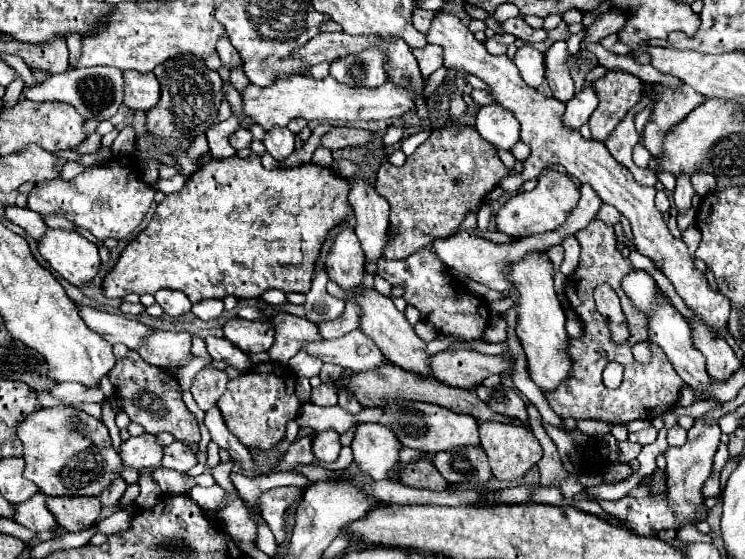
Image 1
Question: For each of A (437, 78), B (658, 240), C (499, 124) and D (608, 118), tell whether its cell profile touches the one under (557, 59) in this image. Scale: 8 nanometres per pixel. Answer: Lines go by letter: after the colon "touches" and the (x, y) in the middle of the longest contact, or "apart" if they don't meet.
A: apart
B: touches (559, 100)
C: apart
D: apart

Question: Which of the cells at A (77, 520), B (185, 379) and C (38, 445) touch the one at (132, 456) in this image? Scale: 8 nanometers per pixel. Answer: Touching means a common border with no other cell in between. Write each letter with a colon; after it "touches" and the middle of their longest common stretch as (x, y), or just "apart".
A: apart
B: apart
C: touches (121, 459)

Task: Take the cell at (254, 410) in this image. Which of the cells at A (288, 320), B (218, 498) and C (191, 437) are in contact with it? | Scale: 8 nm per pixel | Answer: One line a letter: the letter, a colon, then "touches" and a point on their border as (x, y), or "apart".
A: touches (278, 362)
B: apart
C: apart

